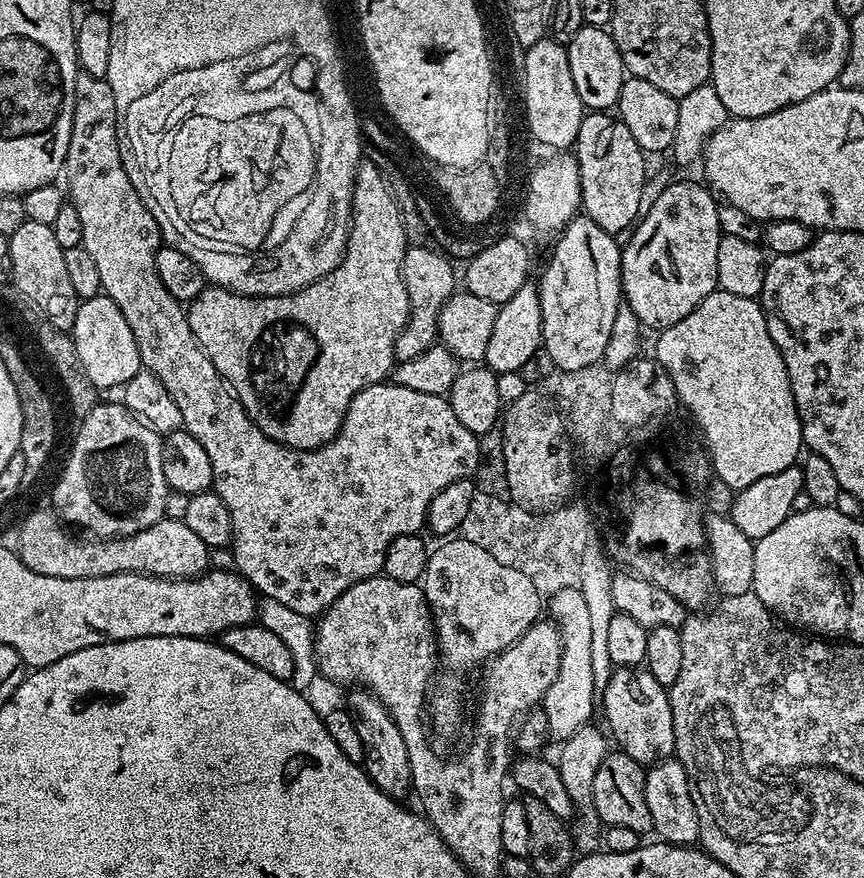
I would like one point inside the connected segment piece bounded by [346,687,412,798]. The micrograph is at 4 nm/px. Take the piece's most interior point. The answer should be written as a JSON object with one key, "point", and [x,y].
{"point":[385,760]}

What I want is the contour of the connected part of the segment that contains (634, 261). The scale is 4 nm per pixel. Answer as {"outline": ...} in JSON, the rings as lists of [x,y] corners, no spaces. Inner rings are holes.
{"outline":[[[680,180],[677,184],[665,183],[658,198],[654,198],[654,206],[646,209],[637,219],[627,237],[629,240],[623,241],[620,253],[622,300],[629,304],[645,329],[663,330],[674,326],[674,322],[682,322],[690,310],[717,291],[718,242],[722,235],[718,222],[718,200],[703,183],[700,184],[691,184],[688,180]]]}

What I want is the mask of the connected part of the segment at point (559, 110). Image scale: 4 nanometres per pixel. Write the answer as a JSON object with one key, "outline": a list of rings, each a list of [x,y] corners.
{"outline":[[[545,38],[534,42],[534,46],[523,49],[522,59],[525,62],[526,80],[522,87],[522,104],[528,108],[531,116],[532,129],[542,140],[547,140],[547,144],[567,145],[570,148],[575,145],[578,138],[578,130],[582,126],[586,115],[586,109],[582,98],[578,98],[578,89],[574,87],[574,77],[570,75],[570,58],[565,45],[557,40]]]}

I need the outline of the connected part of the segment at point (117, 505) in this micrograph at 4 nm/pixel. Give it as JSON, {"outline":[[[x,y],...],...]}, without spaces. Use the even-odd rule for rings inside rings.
{"outline":[[[120,402],[97,403],[77,428],[68,461],[52,492],[51,503],[60,519],[69,525],[81,524],[85,533],[96,538],[138,534],[165,519],[169,487],[162,474],[161,433]]]}

